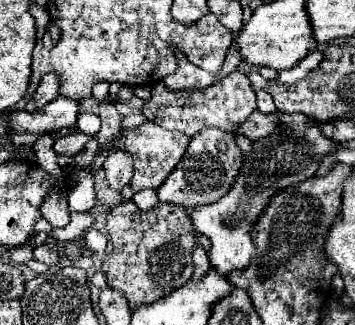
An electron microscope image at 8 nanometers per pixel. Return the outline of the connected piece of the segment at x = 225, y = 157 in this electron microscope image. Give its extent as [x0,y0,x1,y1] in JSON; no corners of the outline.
[156,127,244,207]

